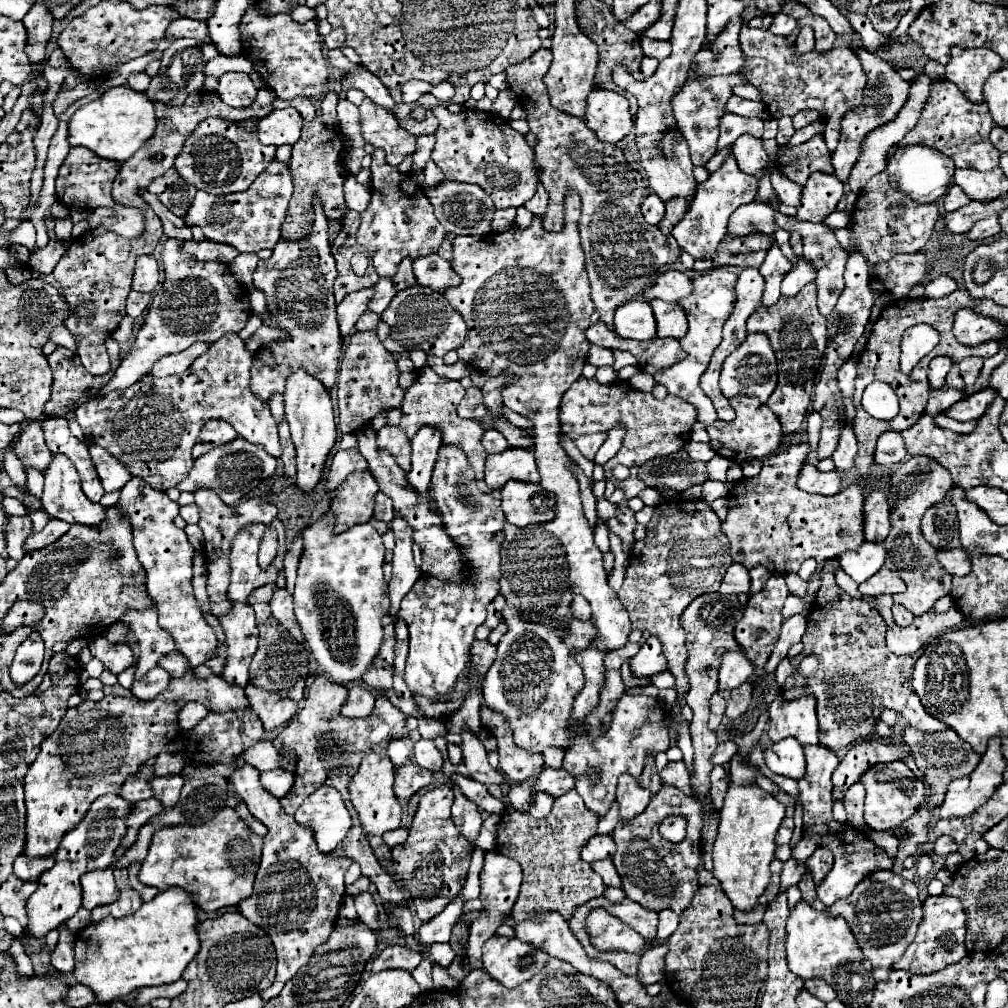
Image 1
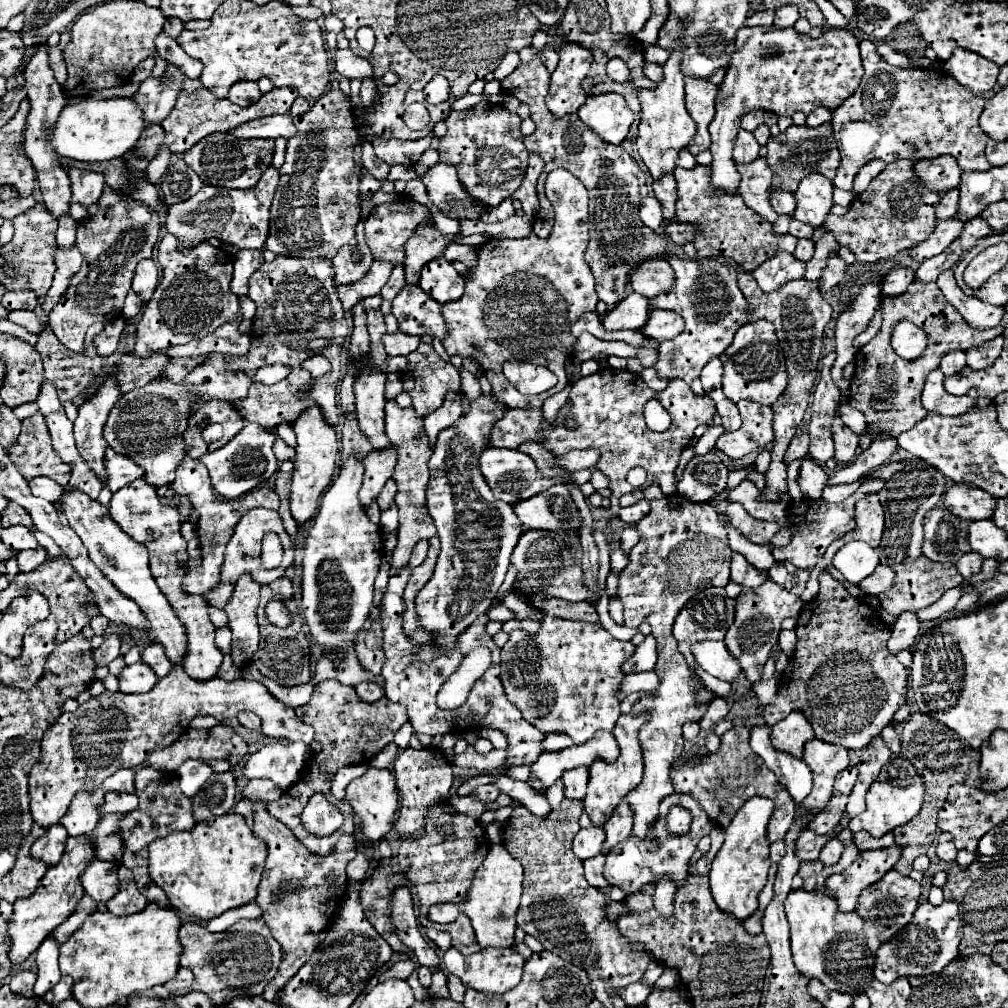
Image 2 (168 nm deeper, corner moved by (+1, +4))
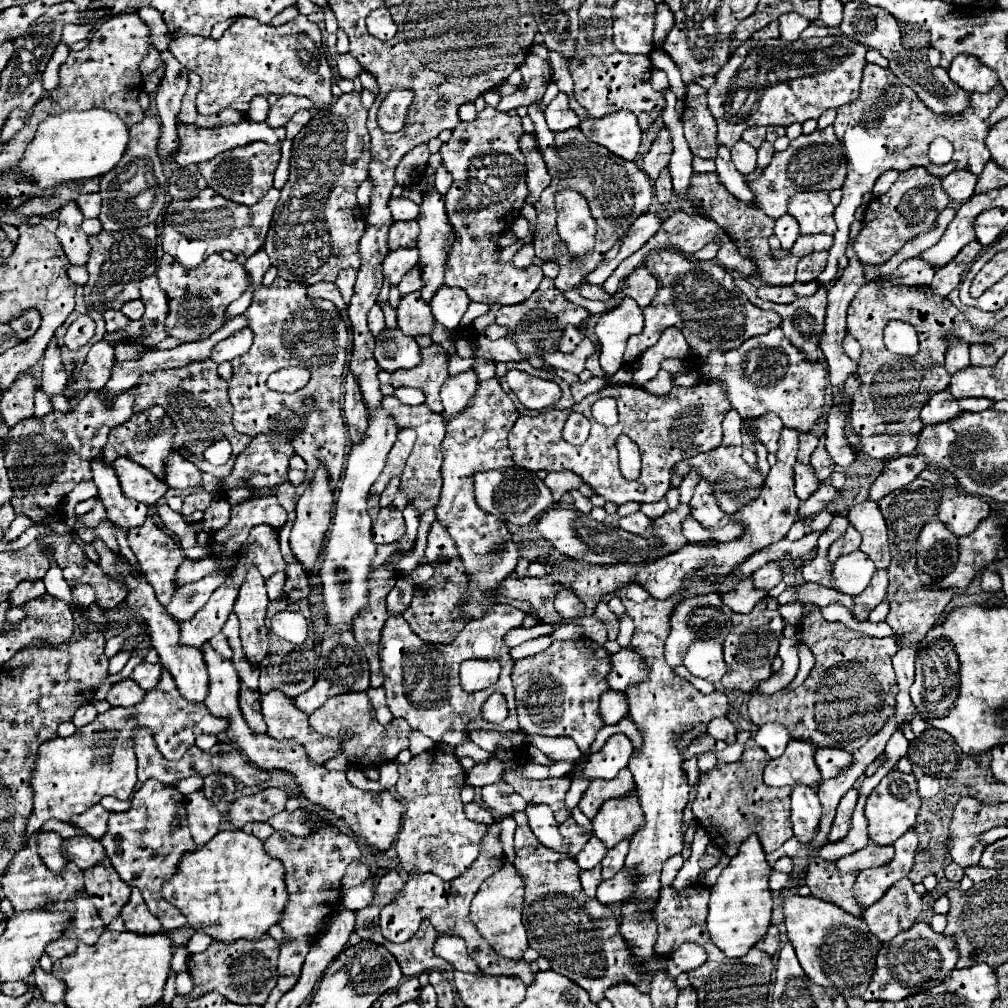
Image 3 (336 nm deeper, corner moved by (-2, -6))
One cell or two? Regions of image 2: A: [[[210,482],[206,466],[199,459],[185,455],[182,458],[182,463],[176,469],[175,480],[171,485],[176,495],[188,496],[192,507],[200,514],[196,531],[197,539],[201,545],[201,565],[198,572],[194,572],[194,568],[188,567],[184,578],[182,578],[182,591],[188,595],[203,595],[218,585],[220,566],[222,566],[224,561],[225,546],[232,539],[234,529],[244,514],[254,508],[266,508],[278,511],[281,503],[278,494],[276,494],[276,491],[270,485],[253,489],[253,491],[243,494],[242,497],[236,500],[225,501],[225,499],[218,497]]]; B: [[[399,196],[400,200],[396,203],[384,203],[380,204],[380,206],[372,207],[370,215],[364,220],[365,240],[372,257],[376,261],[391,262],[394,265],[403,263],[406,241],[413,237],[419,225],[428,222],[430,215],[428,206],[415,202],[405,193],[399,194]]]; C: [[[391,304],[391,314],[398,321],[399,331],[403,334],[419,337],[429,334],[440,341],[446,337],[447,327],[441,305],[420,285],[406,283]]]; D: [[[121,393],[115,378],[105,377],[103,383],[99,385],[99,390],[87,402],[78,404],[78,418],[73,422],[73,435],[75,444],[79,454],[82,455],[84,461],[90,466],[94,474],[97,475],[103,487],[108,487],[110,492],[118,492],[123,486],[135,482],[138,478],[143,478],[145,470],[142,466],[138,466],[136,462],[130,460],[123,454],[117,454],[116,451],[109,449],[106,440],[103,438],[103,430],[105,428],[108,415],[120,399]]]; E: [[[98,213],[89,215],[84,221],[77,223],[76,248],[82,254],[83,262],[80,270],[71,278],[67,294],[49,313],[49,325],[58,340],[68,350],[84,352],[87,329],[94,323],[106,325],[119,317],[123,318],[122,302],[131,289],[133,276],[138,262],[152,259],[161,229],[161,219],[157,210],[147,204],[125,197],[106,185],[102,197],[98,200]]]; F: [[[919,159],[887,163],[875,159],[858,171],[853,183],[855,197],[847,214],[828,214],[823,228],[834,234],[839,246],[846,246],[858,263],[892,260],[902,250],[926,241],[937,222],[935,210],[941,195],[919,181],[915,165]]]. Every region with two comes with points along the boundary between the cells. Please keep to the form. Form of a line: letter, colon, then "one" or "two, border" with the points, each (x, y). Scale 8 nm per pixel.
A: one
B: one
C: one
D: two, border (108, 449), (104, 455), (107, 485)
E: one
F: two, border (887, 163), (865, 188), (855, 195)

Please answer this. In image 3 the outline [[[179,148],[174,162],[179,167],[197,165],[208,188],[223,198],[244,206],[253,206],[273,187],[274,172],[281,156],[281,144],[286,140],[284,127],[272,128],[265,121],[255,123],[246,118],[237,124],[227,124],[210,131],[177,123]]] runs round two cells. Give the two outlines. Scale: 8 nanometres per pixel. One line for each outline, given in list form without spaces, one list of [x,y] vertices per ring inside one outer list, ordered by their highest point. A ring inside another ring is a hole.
[[[246,118],[237,124],[220,126],[216,128],[216,131],[197,128],[179,122],[177,123],[177,135],[179,136],[179,148],[174,155],[174,162],[176,162],[179,167],[200,164],[200,162],[205,162],[217,156],[217,154],[234,150],[237,147],[244,147],[247,146],[247,144],[262,142],[270,145],[281,145],[282,142],[286,140],[286,130],[284,127],[272,128],[272,126],[267,125],[265,121],[255,123],[247,121]]]
[[[256,142],[222,152],[196,165],[200,176],[208,182],[208,188],[212,188],[217,195],[244,206],[253,206],[273,187],[280,156],[281,145]]]

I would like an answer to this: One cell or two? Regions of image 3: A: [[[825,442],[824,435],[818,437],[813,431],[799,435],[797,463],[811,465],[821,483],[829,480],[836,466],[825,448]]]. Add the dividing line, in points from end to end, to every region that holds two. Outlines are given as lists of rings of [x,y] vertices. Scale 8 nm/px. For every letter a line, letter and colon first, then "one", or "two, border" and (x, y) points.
A: two, border (820, 437), (810, 454), (810, 464)

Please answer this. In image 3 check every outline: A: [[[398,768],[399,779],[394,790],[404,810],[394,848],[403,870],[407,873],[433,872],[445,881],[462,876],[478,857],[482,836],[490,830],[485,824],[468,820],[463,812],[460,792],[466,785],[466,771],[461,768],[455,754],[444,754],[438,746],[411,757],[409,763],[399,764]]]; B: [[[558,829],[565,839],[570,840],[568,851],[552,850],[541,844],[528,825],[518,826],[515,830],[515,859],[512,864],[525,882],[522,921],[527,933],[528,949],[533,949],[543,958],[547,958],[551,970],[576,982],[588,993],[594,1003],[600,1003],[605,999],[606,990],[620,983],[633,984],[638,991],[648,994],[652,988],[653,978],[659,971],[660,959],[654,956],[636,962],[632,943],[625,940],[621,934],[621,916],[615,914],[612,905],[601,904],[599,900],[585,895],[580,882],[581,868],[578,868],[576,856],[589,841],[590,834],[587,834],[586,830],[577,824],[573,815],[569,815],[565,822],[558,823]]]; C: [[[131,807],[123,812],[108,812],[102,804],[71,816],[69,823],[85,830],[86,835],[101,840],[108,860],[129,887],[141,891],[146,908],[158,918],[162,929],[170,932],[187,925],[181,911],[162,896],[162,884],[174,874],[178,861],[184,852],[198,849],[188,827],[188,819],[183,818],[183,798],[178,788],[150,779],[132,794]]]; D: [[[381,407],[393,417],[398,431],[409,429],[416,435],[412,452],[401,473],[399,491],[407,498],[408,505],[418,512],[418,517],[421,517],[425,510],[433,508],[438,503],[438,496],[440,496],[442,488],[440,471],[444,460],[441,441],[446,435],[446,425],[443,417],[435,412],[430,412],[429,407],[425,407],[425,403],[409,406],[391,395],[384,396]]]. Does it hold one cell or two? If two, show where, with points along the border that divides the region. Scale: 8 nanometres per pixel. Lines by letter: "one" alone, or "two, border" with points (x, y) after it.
A: one
B: one
C: two, border (111, 813), (108, 816), (106, 830), (100, 838)
D: one

